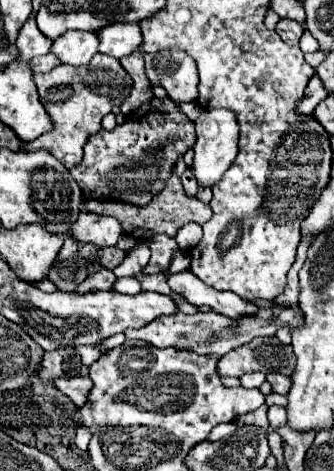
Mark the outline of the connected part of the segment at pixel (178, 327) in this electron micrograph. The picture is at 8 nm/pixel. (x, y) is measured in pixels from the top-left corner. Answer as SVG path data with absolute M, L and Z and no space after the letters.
M299 242L297 246L297 256L295 256L295 262L287 274L287 288L285 292L277 298L279 304L289 304L289 308L281 308L281 306L275 306L271 310L261 310L261 314L257 314L257 318L243 318L241 322L233 322L231 318L225 318L217 312L195 312L195 314L183 314L183 312L175 312L175 314L165 314L161 318L155 318L153 322L149 322L147 326L143 328L137 328L137 330L125 330L125 336L127 338L133 338L133 340L145 340L157 348L167 348L167 346L173 346L177 350L193 350L197 354L217 354L217 356L225 356L227 352L251 342L253 338L257 336L273 336L277 332L277 328L281 326L289 326L289 328L299 328L303 326L303 314L301 314L301 308L299 308L299 302L297 302L297 296L299 296L299 280L297 280L297 272L301 270L305 258L307 258L307 248L309 244L303 244Z

